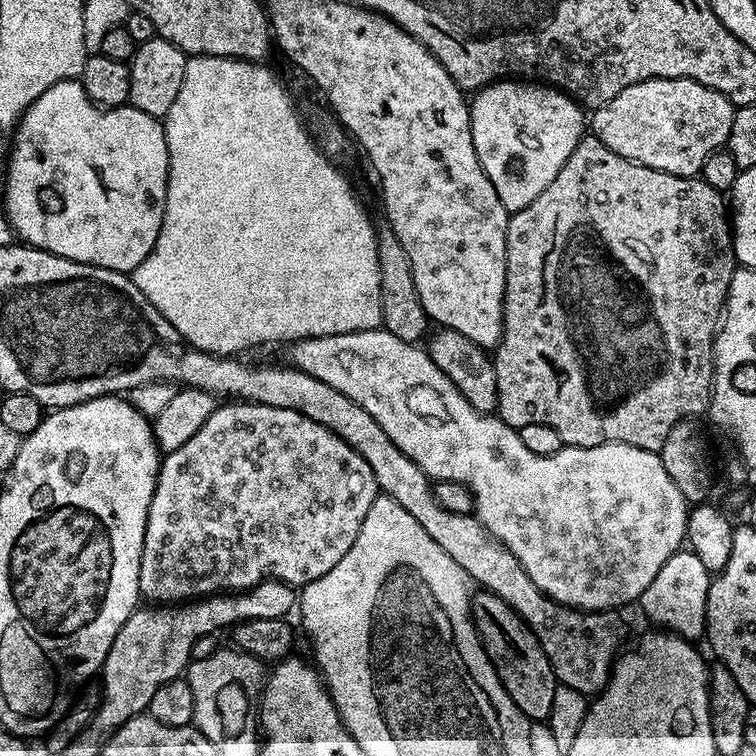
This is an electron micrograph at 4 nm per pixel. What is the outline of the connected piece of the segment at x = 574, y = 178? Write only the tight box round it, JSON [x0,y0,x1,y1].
[490,138,734,450]

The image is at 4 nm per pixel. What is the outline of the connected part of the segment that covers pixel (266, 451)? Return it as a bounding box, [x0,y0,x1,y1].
[140,406,378,598]

